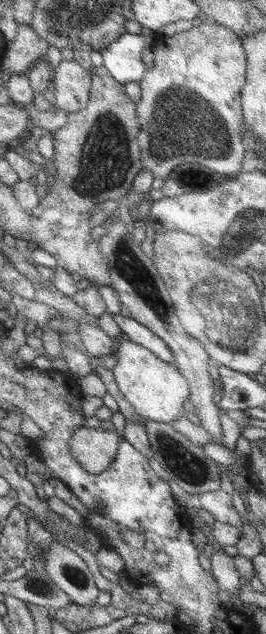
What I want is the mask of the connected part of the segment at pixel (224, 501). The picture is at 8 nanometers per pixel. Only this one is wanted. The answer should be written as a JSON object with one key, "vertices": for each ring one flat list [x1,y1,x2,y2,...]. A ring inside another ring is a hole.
{"vertices":[[219,489,205,492,198,497,203,510,207,510,207,512,209,512,211,516,214,516,217,521,237,528,237,531,242,534,243,520,241,520,241,516,239,516,239,512,233,507,231,495,225,493,222,489]]}

